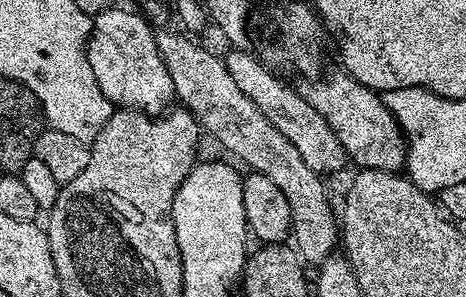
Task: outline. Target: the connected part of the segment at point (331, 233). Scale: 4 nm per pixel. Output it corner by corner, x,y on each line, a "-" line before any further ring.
172,30
156,31
155,41
157,50
161,50
161,58
165,62
165,70
169,70
169,78
173,78
173,86
178,103
187,111
195,115
195,121
199,123
200,129
211,136
227,152
232,152
239,160
244,160
248,169
263,172
269,182
274,182
285,194
285,202
289,202
289,214
291,215
291,236
293,237
294,247
300,257
308,265
318,266
336,251
337,245
341,240
341,224
337,219
337,212
331,209
331,200
327,197
327,188
323,185
324,177
320,173
309,170
309,165
301,158
297,146
257,110
257,106
233,82
233,74
229,74
227,61
222,55
214,56
211,52
206,52
199,44
194,44
190,35
182,31
171,32

